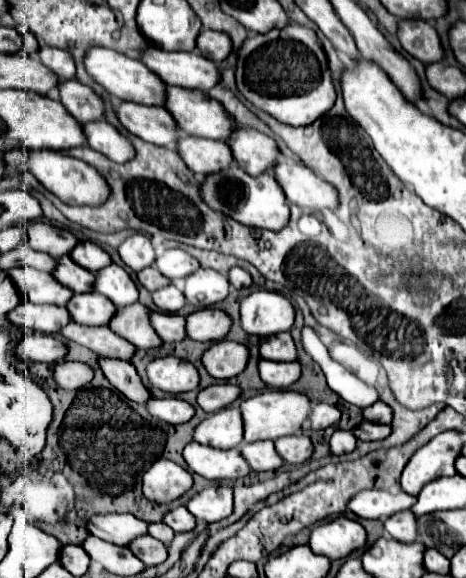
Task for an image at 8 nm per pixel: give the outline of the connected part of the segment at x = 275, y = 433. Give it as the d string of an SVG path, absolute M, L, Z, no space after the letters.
M264 390L252 398L246 398L240 402L240 412L244 420L244 440L254 442L254 440L276 440L280 436L294 434L304 418L310 412L310 402L304 394L292 392L292 390Z

